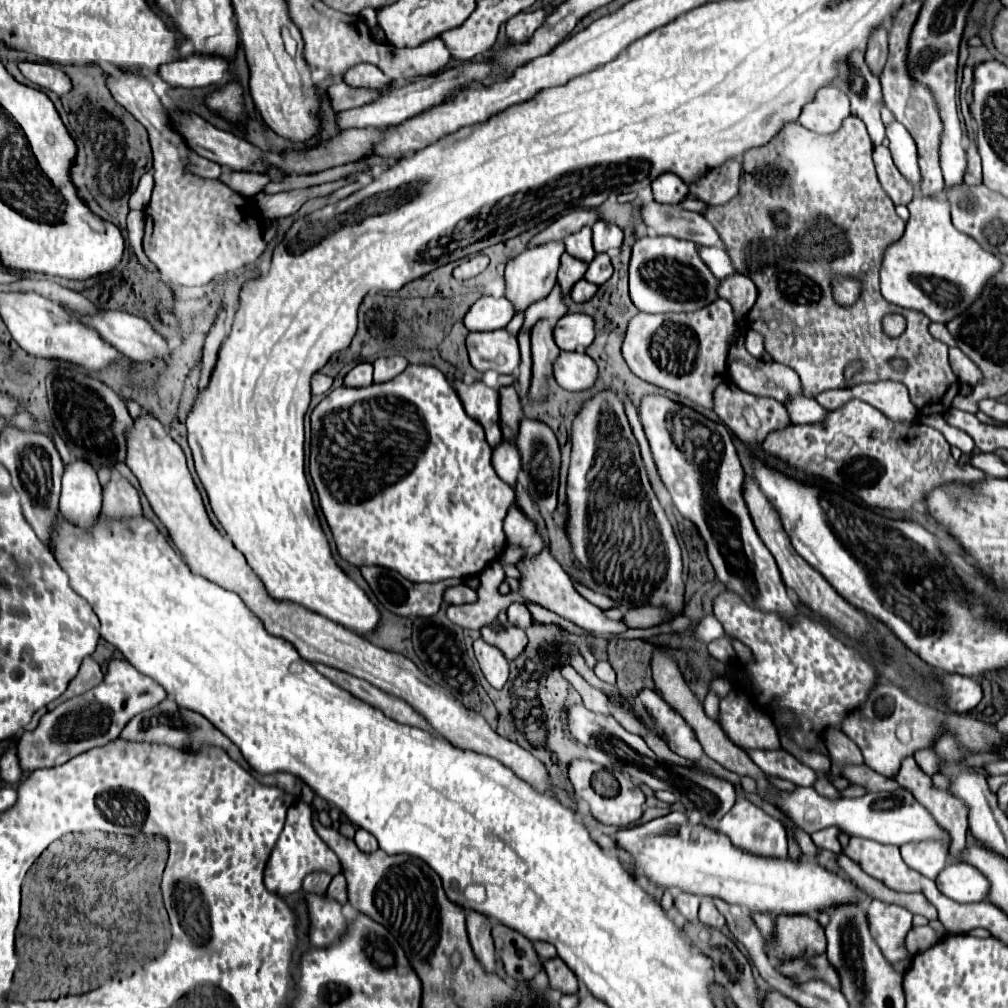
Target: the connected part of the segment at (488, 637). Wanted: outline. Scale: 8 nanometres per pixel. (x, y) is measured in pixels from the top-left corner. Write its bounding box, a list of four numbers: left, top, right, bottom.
[480,624,528,660]

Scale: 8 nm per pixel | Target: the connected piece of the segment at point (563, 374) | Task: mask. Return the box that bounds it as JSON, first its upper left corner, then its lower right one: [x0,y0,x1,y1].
[554,352,598,390]

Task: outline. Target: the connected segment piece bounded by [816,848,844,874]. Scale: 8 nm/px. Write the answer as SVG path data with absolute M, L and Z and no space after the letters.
M820 848L820 852L818 852L818 862L824 866L824 868L830 868L830 870L834 870L834 872L838 872L838 874L844 874L840 868L838 868L838 864L834 862L834 856L836 854L832 854L832 852L828 852L828 850L824 850L824 848Z

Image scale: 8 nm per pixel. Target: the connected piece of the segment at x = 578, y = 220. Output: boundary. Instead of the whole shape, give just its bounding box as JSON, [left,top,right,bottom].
[528,208,598,248]

